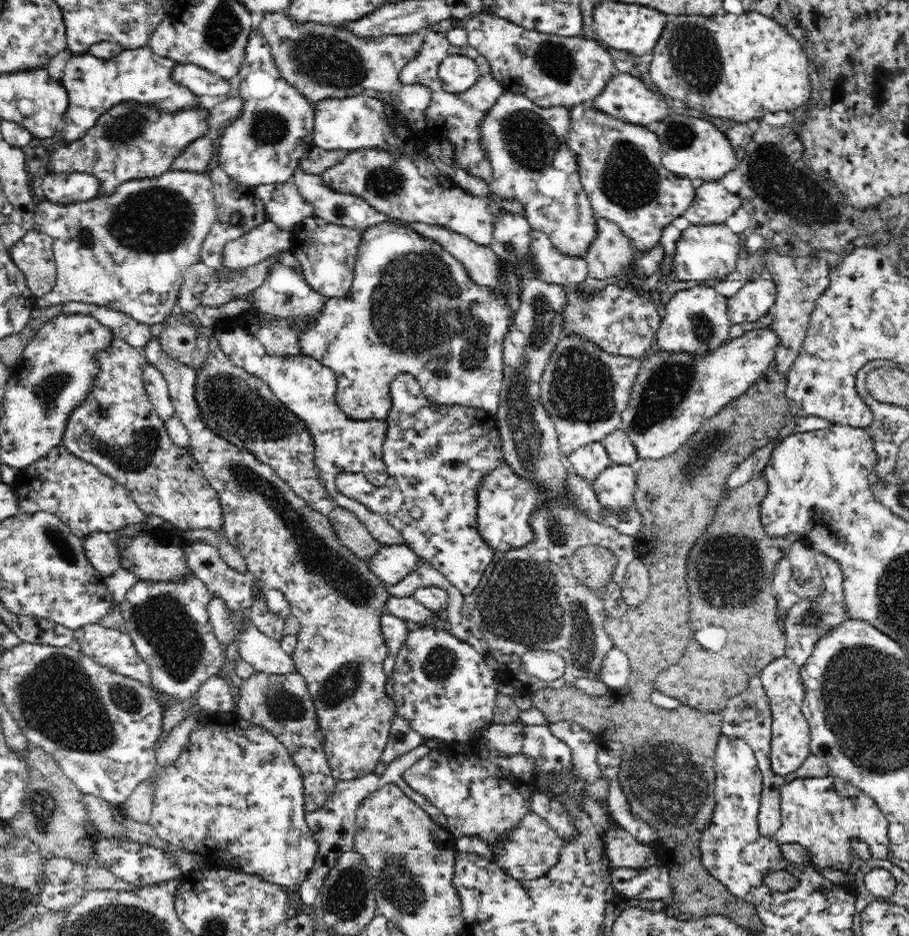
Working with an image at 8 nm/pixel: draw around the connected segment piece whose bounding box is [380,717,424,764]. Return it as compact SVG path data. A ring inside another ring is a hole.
M400 717L394 718L392 728L390 728L390 738L381 761L384 763L392 762L399 756L410 752L413 748L422 744L424 737L416 732L405 720Z

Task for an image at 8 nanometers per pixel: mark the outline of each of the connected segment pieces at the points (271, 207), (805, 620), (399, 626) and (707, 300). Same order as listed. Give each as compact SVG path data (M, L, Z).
M293 181L257 184L251 190L263 202L269 220L282 230L290 232L303 218L314 216L313 205L305 200Z
M815 552L815 560L820 574L824 577L824 585L826 585L826 593L820 599L798 600L786 612L784 618L785 637L787 640L786 656L793 660L799 667L804 666L814 648L817 647L818 640L822 640L830 631L850 620L849 608L846 607L844 577L842 567L836 559L824 553Z
M384 612L380 617L381 620L381 633L384 637L386 646L388 647L387 657L384 659L383 667L386 673L388 673L388 682L386 682L386 691L389 692L390 697L393 698L393 690L391 689L389 676L393 670L394 661L403 640L406 638L408 627L406 627L406 621Z
M698 283L689 290L676 292L670 298L655 338L658 346L666 352L704 353L726 344L732 326L727 298L714 287Z

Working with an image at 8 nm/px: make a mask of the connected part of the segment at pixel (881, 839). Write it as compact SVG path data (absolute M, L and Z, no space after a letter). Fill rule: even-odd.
M834 776L826 778L804 778L787 782L781 788L782 827L776 832L774 839L779 843L798 843L808 850L810 860L808 863L822 872L824 868L836 868L845 874L854 874L860 866L866 864L864 860L858 859L851 850L850 840L852 838L862 839L870 847L876 862L889 859L889 823L880 808L864 792L847 783L845 780Z

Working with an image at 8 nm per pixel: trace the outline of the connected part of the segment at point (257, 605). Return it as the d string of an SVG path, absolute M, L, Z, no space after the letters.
M252 576L252 579L256 588L250 608L250 622L254 623L264 634L280 641L286 636L286 632L284 632L284 618L272 612L270 607L268 607L262 582L254 578L254 576Z

